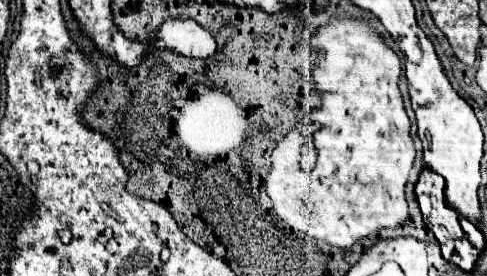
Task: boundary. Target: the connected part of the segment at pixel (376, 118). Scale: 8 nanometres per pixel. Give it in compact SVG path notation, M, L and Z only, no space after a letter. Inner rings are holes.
M333 17L329 25L321 27L317 35L307 37L305 43L309 43L311 51L315 51L311 79L317 83L317 89L323 91L323 105L321 109L313 111L315 123L321 127L315 131L315 147L319 159L317 167L311 173L303 171L303 135L291 129L273 151L273 169L267 177L267 195L273 201L275 215L287 221L293 229L299 229L305 235L335 247L351 247L369 233L375 233L383 227L399 227L407 219L405 183L413 167L415 149L409 133L411 121L405 113L397 85L401 63L399 57L383 43L383 39L369 27L367 21L351 17Z

